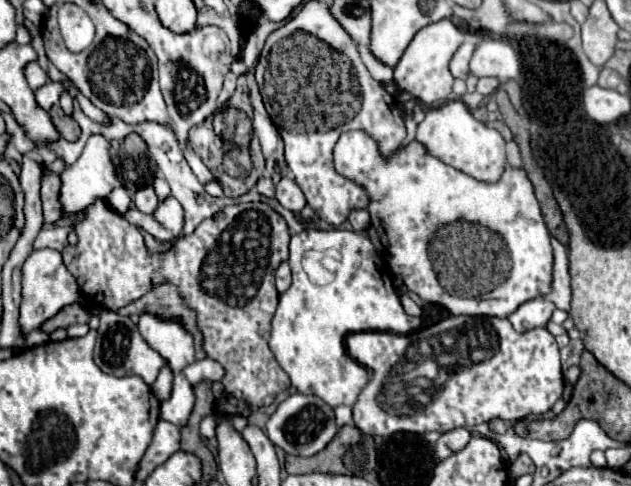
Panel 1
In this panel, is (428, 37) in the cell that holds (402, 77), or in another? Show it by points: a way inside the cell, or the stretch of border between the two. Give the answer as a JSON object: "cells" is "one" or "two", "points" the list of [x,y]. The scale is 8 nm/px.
{"cells":"one","points":[[412,58]]}

